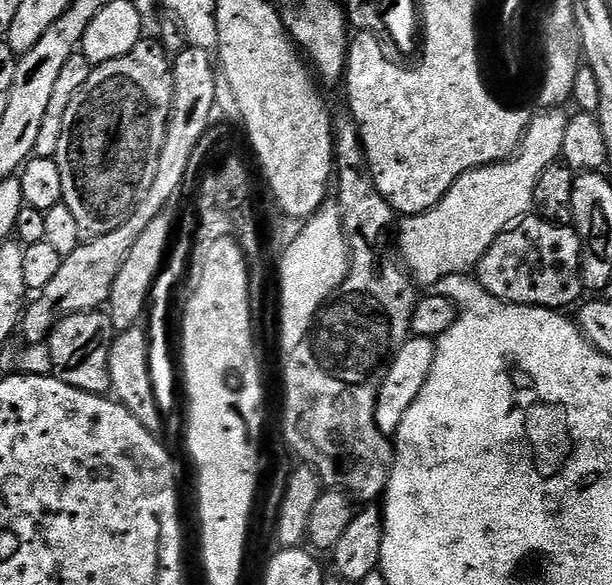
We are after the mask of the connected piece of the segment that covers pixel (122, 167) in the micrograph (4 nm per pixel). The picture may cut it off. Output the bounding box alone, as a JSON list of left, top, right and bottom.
[55,37,172,236]

